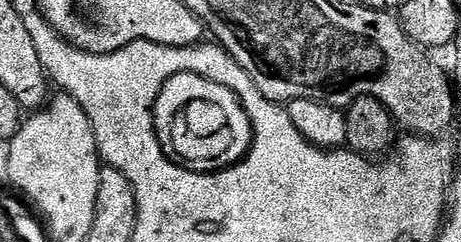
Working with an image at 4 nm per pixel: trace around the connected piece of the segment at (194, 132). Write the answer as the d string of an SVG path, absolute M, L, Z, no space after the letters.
M180 72L175 74L163 86L161 96L154 108L154 119L158 123L170 122L170 147L174 155L184 164L194 168L197 172L214 173L238 164L248 155L253 143L252 120L242 107L237 95L233 93L228 83L216 84L216 79L205 74L195 72Z

